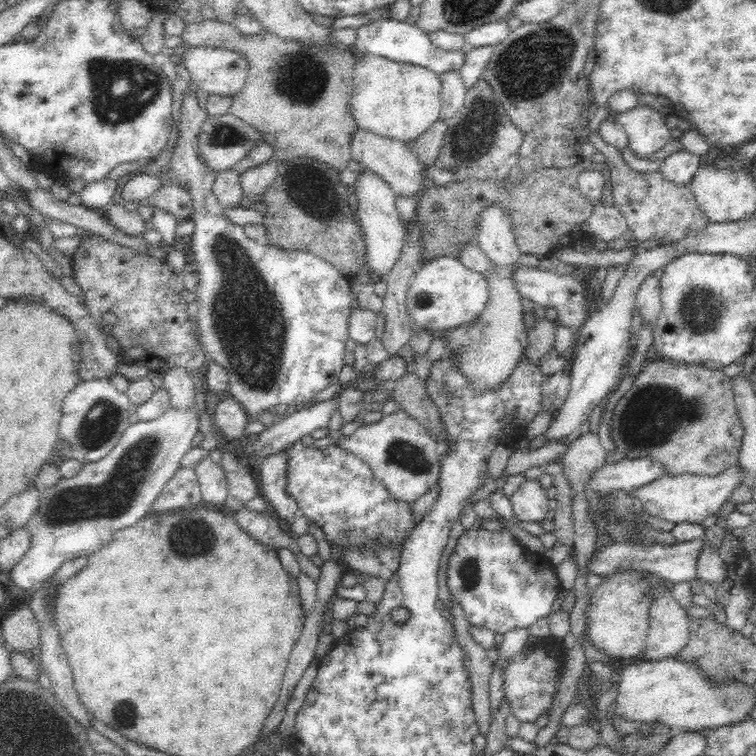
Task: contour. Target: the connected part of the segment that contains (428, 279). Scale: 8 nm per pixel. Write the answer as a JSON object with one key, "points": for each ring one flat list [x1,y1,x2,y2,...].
{"points":[[440,256,426,262,414,274,407,291,406,304,409,317,421,328,443,331,474,321,489,300,487,278,467,268,454,257]]}

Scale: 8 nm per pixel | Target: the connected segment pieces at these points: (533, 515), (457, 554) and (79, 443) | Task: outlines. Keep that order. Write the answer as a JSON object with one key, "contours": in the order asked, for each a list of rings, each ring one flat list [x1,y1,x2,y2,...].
{"contours":[[[539,479,526,480,509,498,514,514,522,522,540,522,548,509,547,490,542,488]],[[470,529,461,534,448,559,447,588,452,598,458,599,458,603,462,605,464,616,470,624,504,634,514,628,528,628,538,618,547,617,555,610,564,588,560,585,554,568,555,565,544,553,529,551,504,529]],[[109,378,78,382,64,397,58,436,68,441,72,458,84,463,104,458,118,444,130,424,131,402,126,393,118,392]]]}

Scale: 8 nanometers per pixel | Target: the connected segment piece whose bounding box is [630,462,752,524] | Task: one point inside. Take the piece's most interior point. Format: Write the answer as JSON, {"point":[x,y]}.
{"point":[687,497]}

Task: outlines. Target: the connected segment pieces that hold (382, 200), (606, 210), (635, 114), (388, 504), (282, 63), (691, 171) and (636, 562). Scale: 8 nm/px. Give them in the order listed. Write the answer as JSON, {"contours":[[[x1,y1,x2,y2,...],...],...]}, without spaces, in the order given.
{"contours":[[[364,168,355,179,352,192,357,196,356,218,360,224,364,246,367,248,366,266,369,266,375,280,385,280,394,268,398,256,402,254,405,238,409,234,410,227,405,226,400,220,395,200,397,194,388,186,380,175]],[[601,204,594,205,592,214,588,217,585,234,596,237,608,243,617,240,628,231,626,218,620,214,620,210,612,206]],[[636,105,630,110,612,115,614,120,624,129,628,139,630,139,630,150,639,158,649,159,656,151,662,149,664,144,671,140,671,128,666,125,665,116,656,109,648,106]],[[300,440,282,451,288,455,288,495,296,499,298,508,306,519,311,519,322,527,336,557,339,557,346,545,371,548,372,545,383,545,392,541,403,544,406,535,415,527,409,503,394,500,386,487,374,478,371,468,355,454,335,444,320,450,313,445,305,446]],[[204,19,202,22,185,25,184,29,180,37,188,46,222,47,246,57,246,84,238,94,231,96,229,112,263,136,263,140,273,148,276,160,282,162,288,157,308,157,339,171,347,169,348,162,353,159,350,142,359,128,350,112,354,66,358,57,352,47,344,46,334,39,334,44,330,45,305,45,296,40,283,40,264,28,256,36,245,36,232,23,222,23,218,19]],[[682,149,670,154,660,163,662,176,678,186,689,185,700,168,700,157]],[[706,537,678,544,664,545,655,542,654,544,646,544,646,546,627,540,613,541,593,552,593,555,587,560,588,572,604,576,606,573,623,571,624,569,636,569,636,571,658,573,662,577,666,577,672,584,691,581,697,576,697,558,706,545,711,545]]]}

